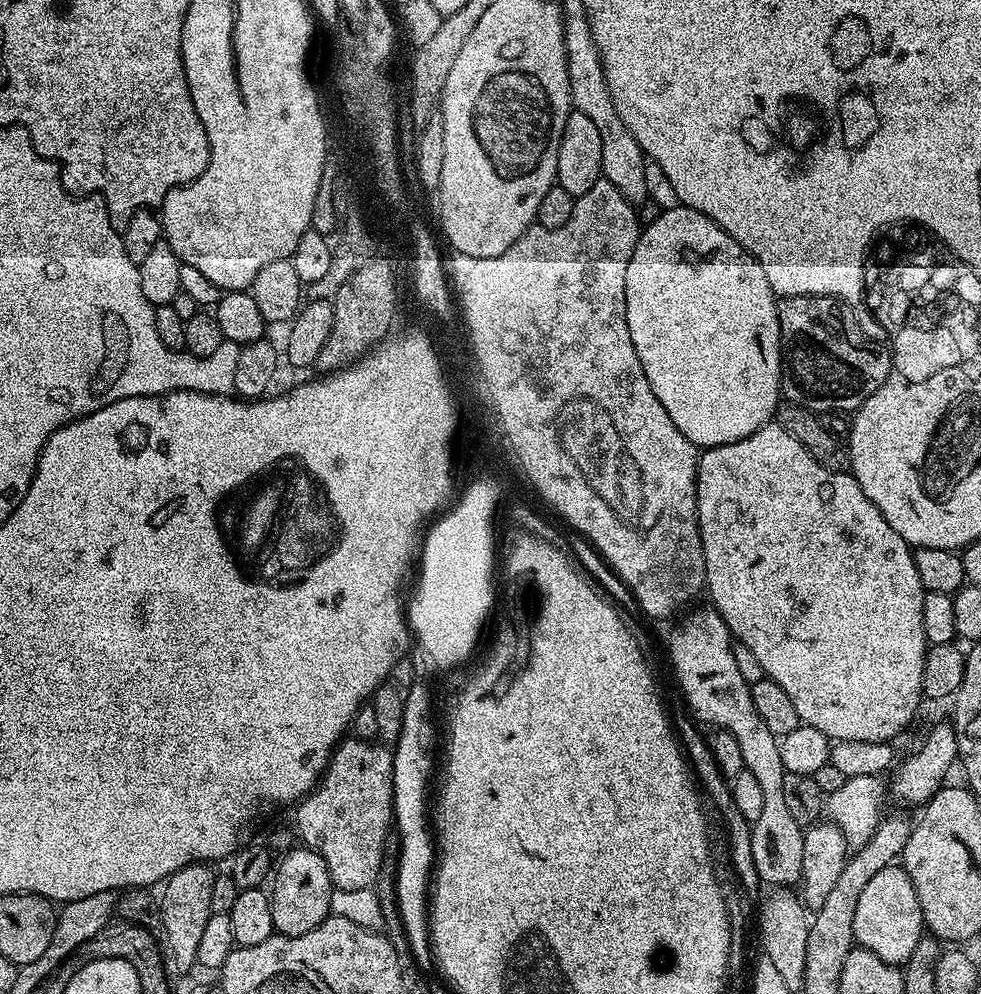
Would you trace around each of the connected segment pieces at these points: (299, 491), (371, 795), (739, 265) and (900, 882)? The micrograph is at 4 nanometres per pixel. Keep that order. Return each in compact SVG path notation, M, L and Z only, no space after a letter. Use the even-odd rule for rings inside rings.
M282 458L264 464L264 468L256 468L252 472L252 482L259 482L247 493L243 504L240 504L242 489L236 484L228 488L228 492L220 492L216 504L212 504L212 525L216 527L216 536L220 536L220 544L224 544L224 552L228 552L228 560L232 560L232 568L236 568L236 576L244 580L244 584L252 584L252 588L272 588L272 592L288 592L288 588L300 588L324 560L332 560L336 552L340 552L340 544L344 544L344 520L340 520L340 512L336 512L336 504L332 504L332 492L328 492L328 484L308 468L308 460L302 458ZM284 471L284 484L280 488L280 497L276 504L276 512L270 521L270 528L264 528L264 536L256 540L256 544L248 544L248 515L256 508L256 500L264 496L273 487L273 482Z
M345 738L336 745L332 756L328 759L328 766L324 770L323 776L320 777L319 785L312 789L303 800L295 805L296 811L296 832L301 836L303 847L313 848L326 862L326 870L330 870L333 889L341 888L342 890L362 890L363 888L372 888L376 880L380 877L384 864L384 843L388 840L388 828L393 827L393 797L392 797L392 757L393 749L379 742L370 740L359 740L355 738Z
M665 208L654 223L641 231L638 242L634 246L634 254L630 258L630 266L626 266L626 322L630 326L630 342L634 342L634 350L638 350L638 362L642 362L642 370L646 370L646 382L650 382L650 390L654 390L654 398L662 402L666 414L670 414L670 422L682 430L682 434L697 449L713 448L723 444L733 444L750 434L754 434L763 424L775 417L776 406L781 403L780 370L782 367L782 349L780 346L780 323L776 309L778 297L773 292L770 282L766 282L766 273L753 256L741 244L734 242L726 230L722 230L708 216L704 216L693 208Z
M889 866L878 870L866 885L866 890L858 894L858 906L854 910L853 941L859 947L870 950L882 958L882 962L903 966L908 963L914 946L926 934L922 906L918 906L918 894L914 894L914 882L906 874L903 866Z

